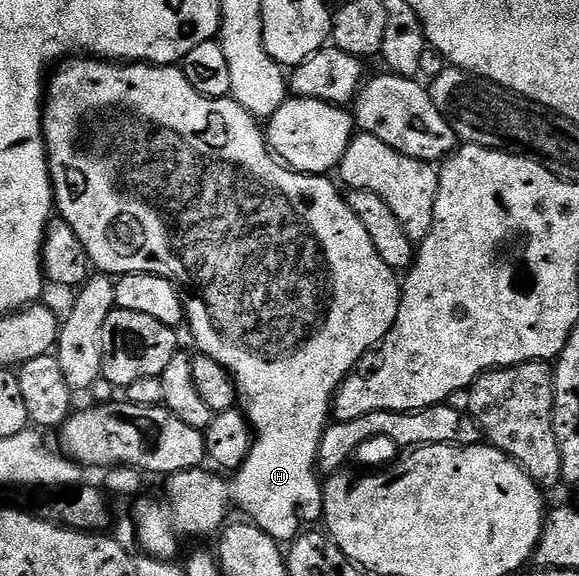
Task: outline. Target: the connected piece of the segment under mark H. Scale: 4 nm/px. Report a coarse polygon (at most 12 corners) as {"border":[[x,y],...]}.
{"border":[[179,65],[46,82],[55,209],[182,292],[254,431],[140,496],[175,559],[231,506],[321,521],[344,379],[397,271]]}

